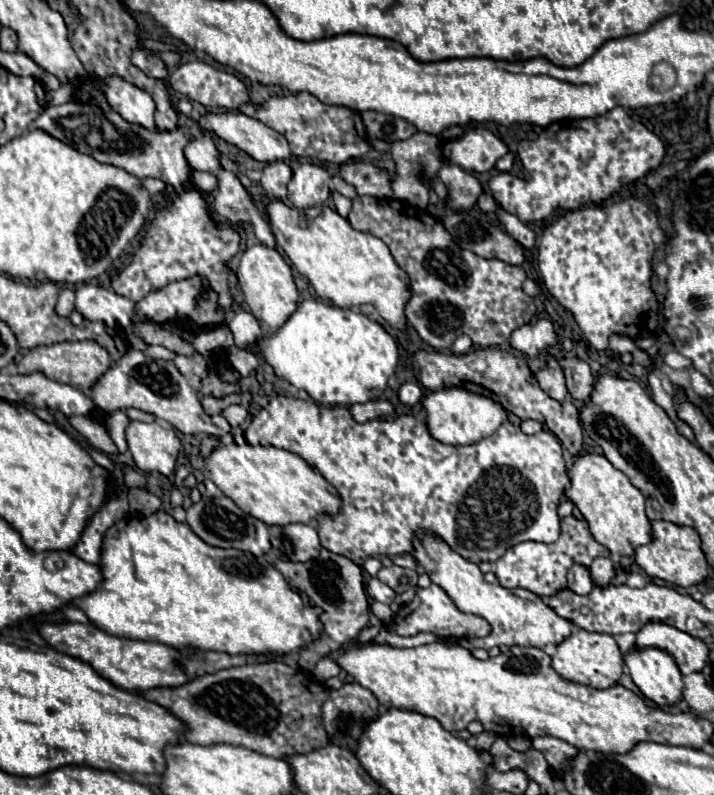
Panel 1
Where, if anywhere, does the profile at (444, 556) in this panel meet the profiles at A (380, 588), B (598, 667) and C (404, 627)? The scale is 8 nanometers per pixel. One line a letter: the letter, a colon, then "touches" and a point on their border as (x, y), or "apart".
A: apart
B: touches (567, 637)
C: touches (460, 609)

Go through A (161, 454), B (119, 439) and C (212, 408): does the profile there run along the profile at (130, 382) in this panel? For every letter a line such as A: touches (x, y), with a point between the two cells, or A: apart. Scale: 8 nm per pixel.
A: touches (169, 425)
B: touches (117, 410)
C: touches (205, 411)

